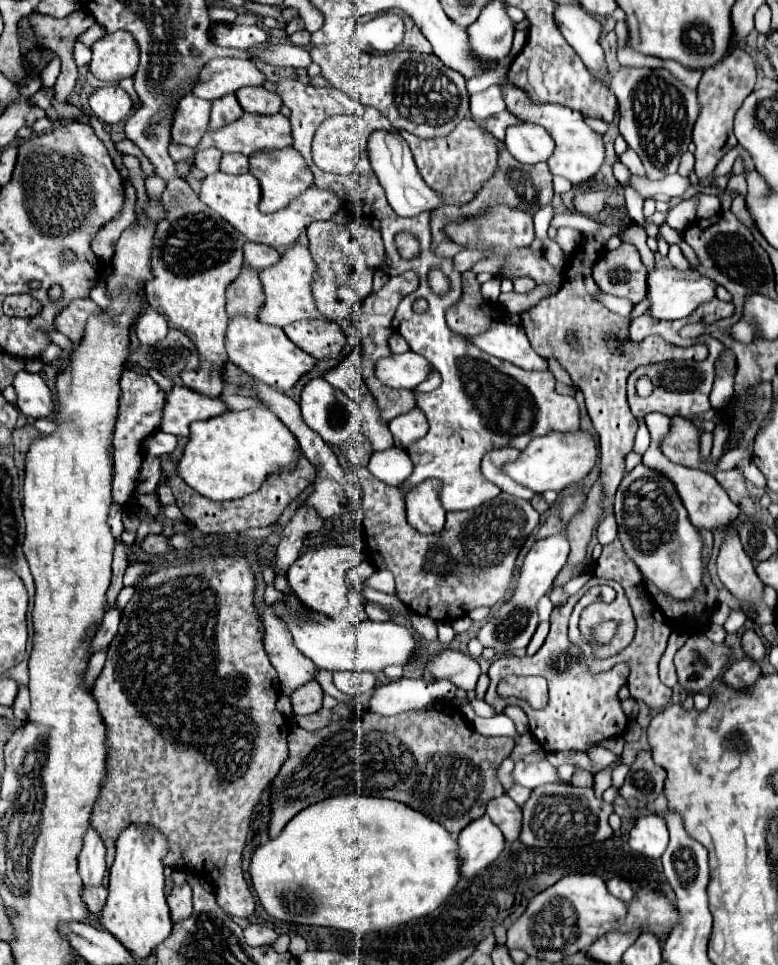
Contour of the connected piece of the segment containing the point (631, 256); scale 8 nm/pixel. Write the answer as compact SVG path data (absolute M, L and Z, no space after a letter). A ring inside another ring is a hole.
M622 242L616 250L606 252L602 256L602 260L598 260L592 268L592 278L596 282L596 286L612 296L622 296L628 298L632 304L640 302L646 298L646 266L640 258L640 252L634 244L626 244Z

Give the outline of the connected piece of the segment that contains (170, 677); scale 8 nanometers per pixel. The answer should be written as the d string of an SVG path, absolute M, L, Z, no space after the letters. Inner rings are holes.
M240 556L236 558L210 558L210 560L194 560L186 564L166 564L158 568L156 572L148 574L136 584L136 592L132 600L122 610L122 624L118 628L118 634L110 642L108 658L104 664L104 670L96 678L96 684L92 688L92 694L98 702L98 710L106 722L106 734L108 734L108 782L102 788L102 794L94 806L92 812L92 826L100 834L106 846L106 864L110 866L114 860L114 840L118 832L132 822L152 824L156 828L162 828L162 832L168 834L170 840L170 856L166 856L164 866L170 868L184 868L184 870L196 870L196 874L202 874L202 880L208 880L214 888L214 896L218 906L228 916L248 918L254 914L254 898L248 890L248 884L242 876L240 858L246 844L246 836L250 830L250 820L256 804L262 798L262 792L268 788L272 778L278 774L282 762L288 756L288 734L290 734L290 722L276 710L276 698L278 690L278 672L270 664L270 658L262 646L260 636L260 624L254 614L252 606L254 596L254 574L248 568L248 562Z

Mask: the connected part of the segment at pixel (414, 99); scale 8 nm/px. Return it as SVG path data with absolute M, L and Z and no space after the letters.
M350 40L312 46L310 50L312 60L322 68L322 76L328 82L362 104L380 110L396 130L406 130L420 138L448 136L470 114L470 94L464 76L446 68L438 56L418 52L370 54Z

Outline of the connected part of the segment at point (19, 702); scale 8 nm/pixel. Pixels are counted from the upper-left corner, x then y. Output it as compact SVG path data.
M20 686L18 696L16 696L12 708L14 708L14 716L18 720L26 720L26 714L30 710L30 696L28 696L28 688L26 686Z

